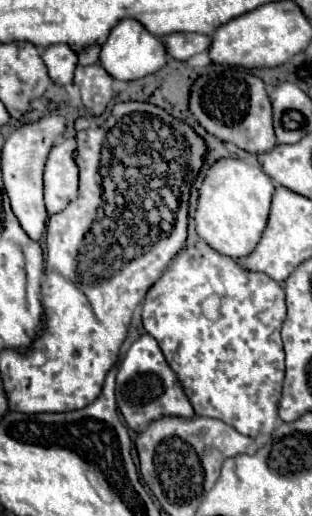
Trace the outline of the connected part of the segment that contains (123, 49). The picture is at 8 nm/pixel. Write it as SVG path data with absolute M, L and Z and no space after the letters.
M131 18L121 20L117 26L111 28L109 38L99 52L99 64L105 68L105 72L115 80L123 80L123 82L137 80L157 72L165 64L165 60L167 60L167 54L163 50L161 40L149 34L137 20L131 20Z

